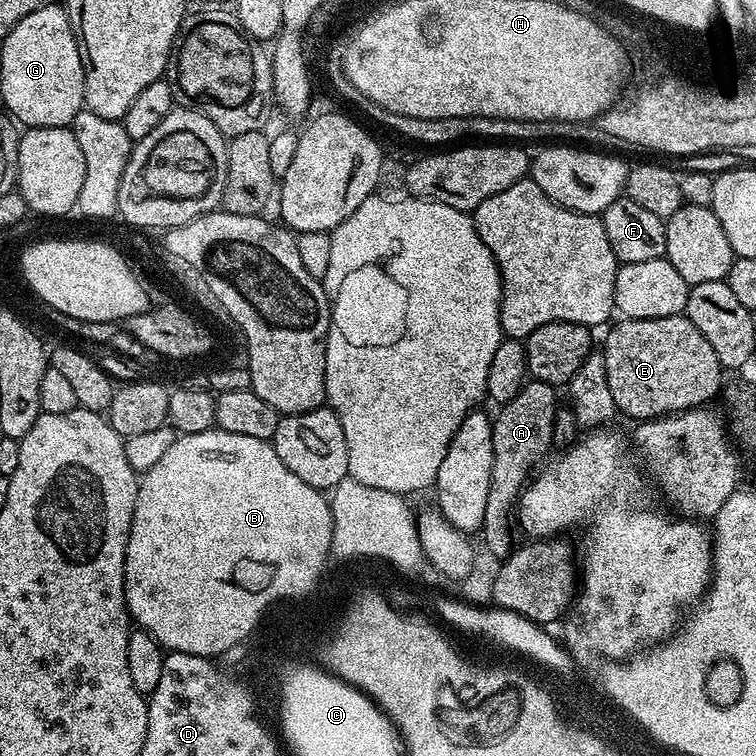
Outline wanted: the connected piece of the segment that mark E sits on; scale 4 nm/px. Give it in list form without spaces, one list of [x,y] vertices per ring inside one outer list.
[[[681,314],[670,318],[641,320],[624,318],[619,322],[621,324],[613,323],[607,329],[608,337],[604,340],[602,351],[606,358],[606,382],[610,382],[610,394],[621,417],[629,416],[632,422],[647,422],[656,420],[659,416],[669,416],[675,412],[685,412],[707,405],[715,396],[717,399],[722,388],[722,369],[718,362],[718,354],[714,354],[710,342],[702,338],[698,326],[694,326],[694,322],[690,322],[687,316]]]

